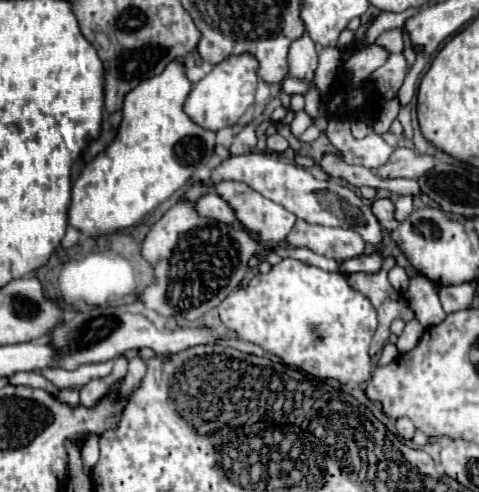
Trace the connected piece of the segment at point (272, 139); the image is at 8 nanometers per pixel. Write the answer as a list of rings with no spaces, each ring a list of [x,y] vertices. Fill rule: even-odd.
[[[275,134],[275,136],[269,136],[269,138],[267,138],[267,148],[269,148],[271,152],[283,154],[283,152],[289,148],[289,142],[287,142],[281,134]]]

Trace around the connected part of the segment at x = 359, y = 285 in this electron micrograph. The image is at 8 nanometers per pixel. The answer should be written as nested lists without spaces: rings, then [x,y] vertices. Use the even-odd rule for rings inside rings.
[[[387,256],[381,272],[377,272],[377,274],[349,274],[347,276],[351,288],[355,288],[363,296],[367,296],[379,316],[379,328],[371,342],[371,356],[375,356],[389,340],[389,334],[391,334],[389,326],[393,320],[401,318],[401,320],[409,322],[415,316],[413,310],[409,308],[407,300],[403,298],[403,294],[397,292],[387,280],[387,272],[393,266],[395,266],[395,258]]]

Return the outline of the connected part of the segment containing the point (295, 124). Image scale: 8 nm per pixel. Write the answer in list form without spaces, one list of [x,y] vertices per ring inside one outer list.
[[[301,110],[301,112],[295,112],[295,118],[293,118],[293,122],[291,122],[291,132],[293,132],[293,136],[301,136],[309,126],[311,126],[311,116],[307,116],[307,112],[305,110]]]

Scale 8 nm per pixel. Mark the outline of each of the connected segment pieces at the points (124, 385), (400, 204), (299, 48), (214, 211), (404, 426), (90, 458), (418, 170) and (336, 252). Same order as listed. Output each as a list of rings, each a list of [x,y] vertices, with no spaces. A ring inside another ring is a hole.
[[[131,356],[129,358],[129,370],[125,374],[125,378],[119,382],[119,392],[123,392],[123,396],[127,396],[129,392],[133,392],[135,386],[139,386],[141,378],[145,376],[145,360],[141,360],[139,356]]]
[[[399,196],[395,202],[395,220],[403,222],[413,210],[413,198],[411,196]]]
[[[303,34],[289,48],[289,74],[293,78],[305,78],[311,82],[315,68],[317,68],[315,42],[307,34]]]
[[[209,192],[205,196],[201,196],[195,202],[195,210],[199,212],[199,216],[207,216],[225,224],[233,224],[235,222],[235,214],[231,210],[231,206],[217,194],[217,192]]]
[[[399,418],[397,420],[397,432],[401,438],[405,440],[411,440],[413,434],[415,434],[415,428],[413,428],[413,422],[409,418]]]
[[[92,435],[81,449],[81,458],[85,473],[90,474],[93,466],[99,460],[99,438]]]
[[[397,148],[389,162],[381,168],[377,168],[379,178],[413,178],[417,180],[423,176],[423,172],[429,172],[435,166],[435,158],[417,154],[409,148]]]
[[[297,220],[285,242],[293,248],[309,248],[315,254],[335,258],[339,262],[363,254],[365,242],[355,230],[347,228],[325,228],[305,220]]]

